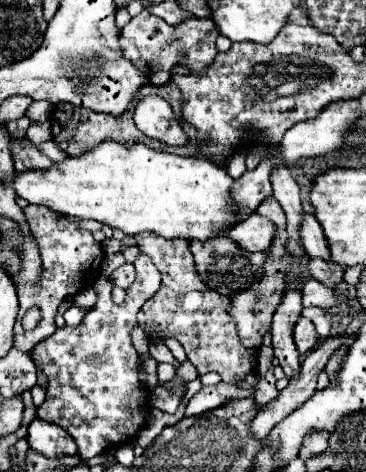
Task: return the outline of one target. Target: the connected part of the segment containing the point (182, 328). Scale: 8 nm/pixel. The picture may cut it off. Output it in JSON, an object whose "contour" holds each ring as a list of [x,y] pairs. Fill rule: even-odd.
{"contour":[[[140,232],[134,238],[136,246],[150,256],[162,274],[160,290],[138,312],[138,324],[144,328],[146,336],[150,340],[176,338],[184,346],[188,360],[196,366],[200,376],[206,372],[218,372],[226,384],[234,384],[236,378],[256,372],[258,352],[244,350],[244,346],[240,346],[236,324],[232,324],[232,316],[226,312],[230,298],[204,286],[194,268],[190,242],[184,242],[182,238],[168,240],[152,232]]]}

